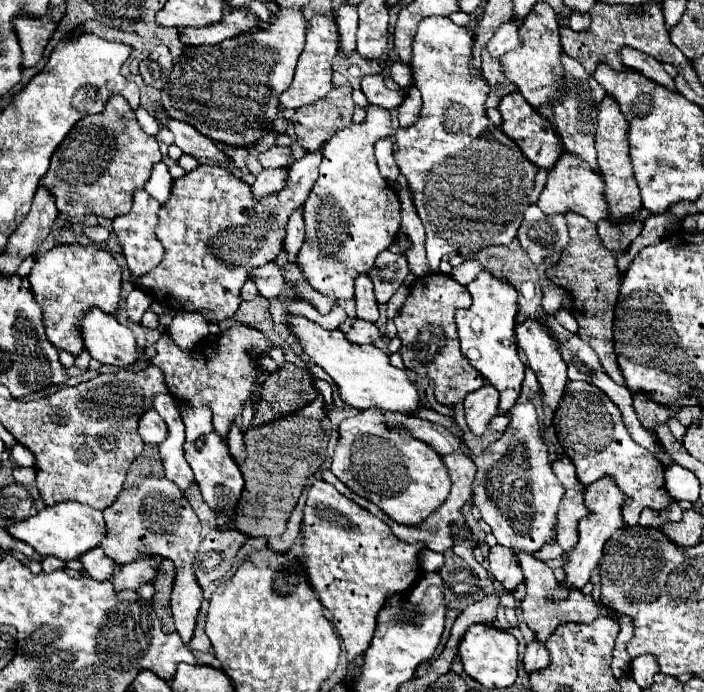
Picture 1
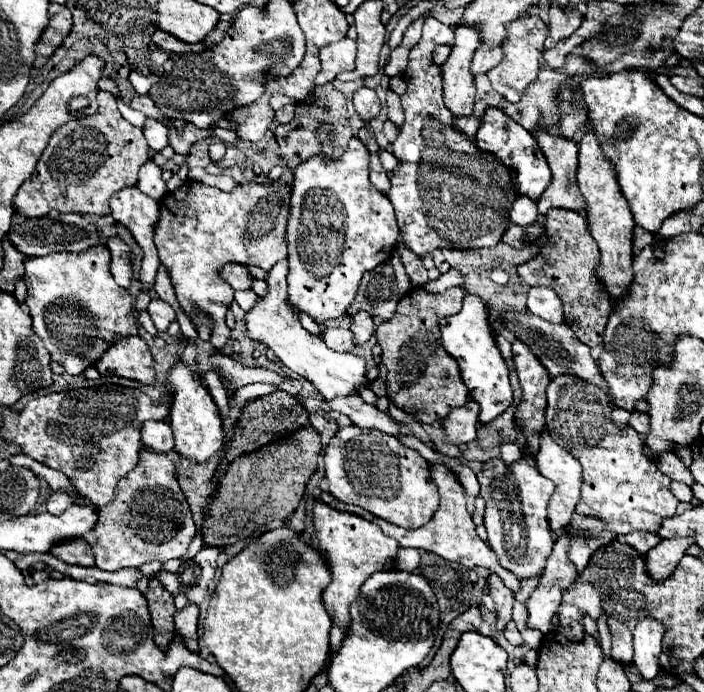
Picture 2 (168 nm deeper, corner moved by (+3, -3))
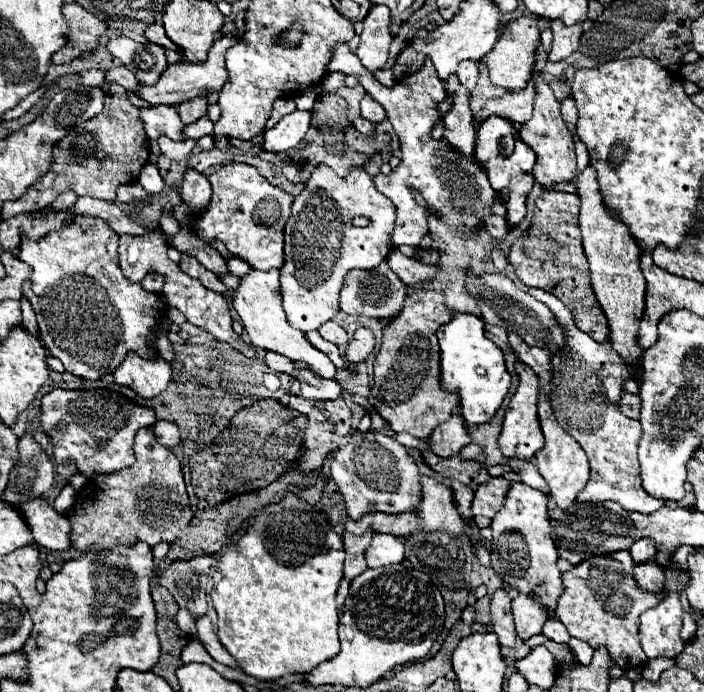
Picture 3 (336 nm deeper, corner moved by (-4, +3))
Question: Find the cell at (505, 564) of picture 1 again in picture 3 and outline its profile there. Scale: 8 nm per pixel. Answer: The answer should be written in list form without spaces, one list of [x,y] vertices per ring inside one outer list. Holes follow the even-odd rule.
[[[498,589],[498,591],[492,595],[490,613],[492,613],[494,633],[498,635],[500,645],[506,645],[506,647],[514,647],[514,643],[516,643],[514,621],[512,621],[512,617],[510,617],[510,609],[512,609],[512,599],[508,597],[506,589]]]

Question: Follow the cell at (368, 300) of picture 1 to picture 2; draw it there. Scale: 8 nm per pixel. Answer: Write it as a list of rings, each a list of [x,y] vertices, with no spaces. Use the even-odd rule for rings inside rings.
[[[359,311],[355,317],[351,317],[351,331],[353,331],[353,343],[355,347],[361,347],[371,339],[375,333],[373,329],[373,319],[365,311]]]

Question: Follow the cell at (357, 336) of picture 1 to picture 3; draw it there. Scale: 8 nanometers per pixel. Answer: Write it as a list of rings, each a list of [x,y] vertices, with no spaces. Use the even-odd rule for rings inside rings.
[[[326,321],[326,323],[318,329],[318,333],[320,333],[324,339],[328,339],[328,341],[332,341],[332,343],[336,343],[336,345],[346,345],[346,343],[348,343],[348,333],[346,333],[344,327],[338,325],[336,321]]]

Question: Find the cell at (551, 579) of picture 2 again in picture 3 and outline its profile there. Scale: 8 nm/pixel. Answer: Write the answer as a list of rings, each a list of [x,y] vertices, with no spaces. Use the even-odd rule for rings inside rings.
[[[518,595],[512,601],[512,615],[514,615],[514,623],[516,623],[516,635],[520,639],[528,639],[536,633],[542,633],[542,627],[548,621],[548,617],[546,617],[548,611],[550,609],[542,609],[542,605],[538,605],[538,601],[534,601],[534,597]]]

